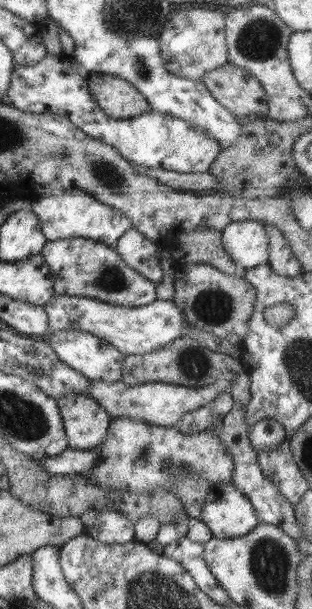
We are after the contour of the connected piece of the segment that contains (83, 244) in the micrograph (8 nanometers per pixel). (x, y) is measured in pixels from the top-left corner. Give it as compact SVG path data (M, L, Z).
M70 238L47 241L41 253L54 280L53 294L81 296L123 307L140 307L157 298L156 284L127 266L113 246L95 240Z

